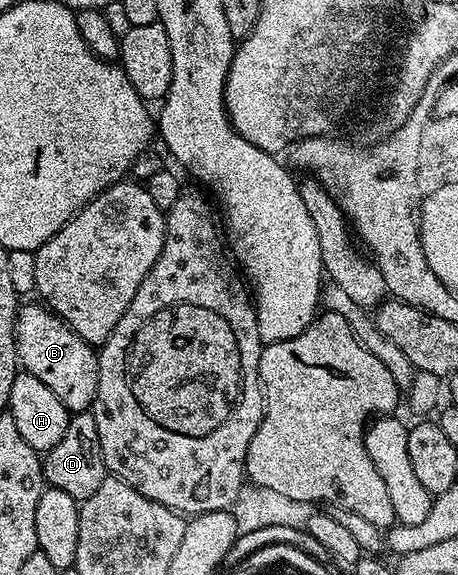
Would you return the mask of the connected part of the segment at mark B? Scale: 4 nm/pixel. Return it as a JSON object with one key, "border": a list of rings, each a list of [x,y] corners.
{"border":[[[47,306],[19,307],[16,316],[16,356],[19,365],[27,373],[38,376],[69,412],[84,412],[91,407],[98,392],[98,368],[100,359],[97,351],[78,332],[70,329]]]}

